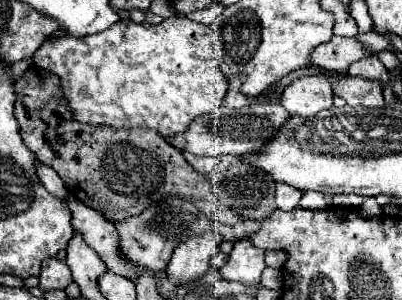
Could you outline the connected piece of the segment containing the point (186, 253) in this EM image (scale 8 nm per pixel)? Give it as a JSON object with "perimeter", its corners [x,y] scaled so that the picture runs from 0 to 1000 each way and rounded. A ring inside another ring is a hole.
{"perimeter":[[[517,770],[483,790],[468,790],[468,803],[453,803],[418,877],[418,923],[443,943],[453,930],[493,930],[522,897],[522,863],[532,843],[542,843],[552,810],[547,770]]]}

